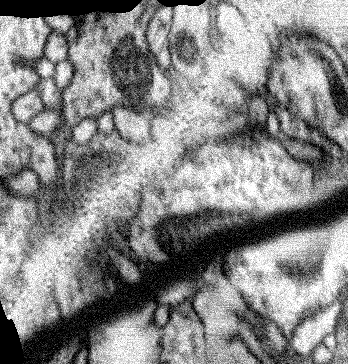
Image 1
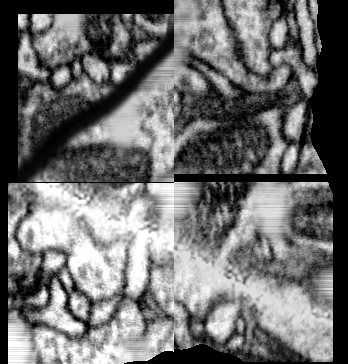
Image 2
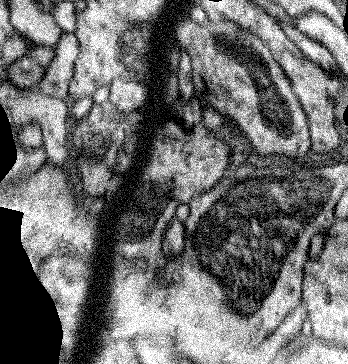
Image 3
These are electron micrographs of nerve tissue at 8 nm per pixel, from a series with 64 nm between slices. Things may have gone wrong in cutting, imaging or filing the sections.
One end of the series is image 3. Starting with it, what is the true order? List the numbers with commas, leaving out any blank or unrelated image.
3, 1, 2

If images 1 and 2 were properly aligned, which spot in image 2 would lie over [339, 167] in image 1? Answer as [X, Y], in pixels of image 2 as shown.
[211, 88]

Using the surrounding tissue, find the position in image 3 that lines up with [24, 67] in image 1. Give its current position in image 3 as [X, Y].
[31, 29]

